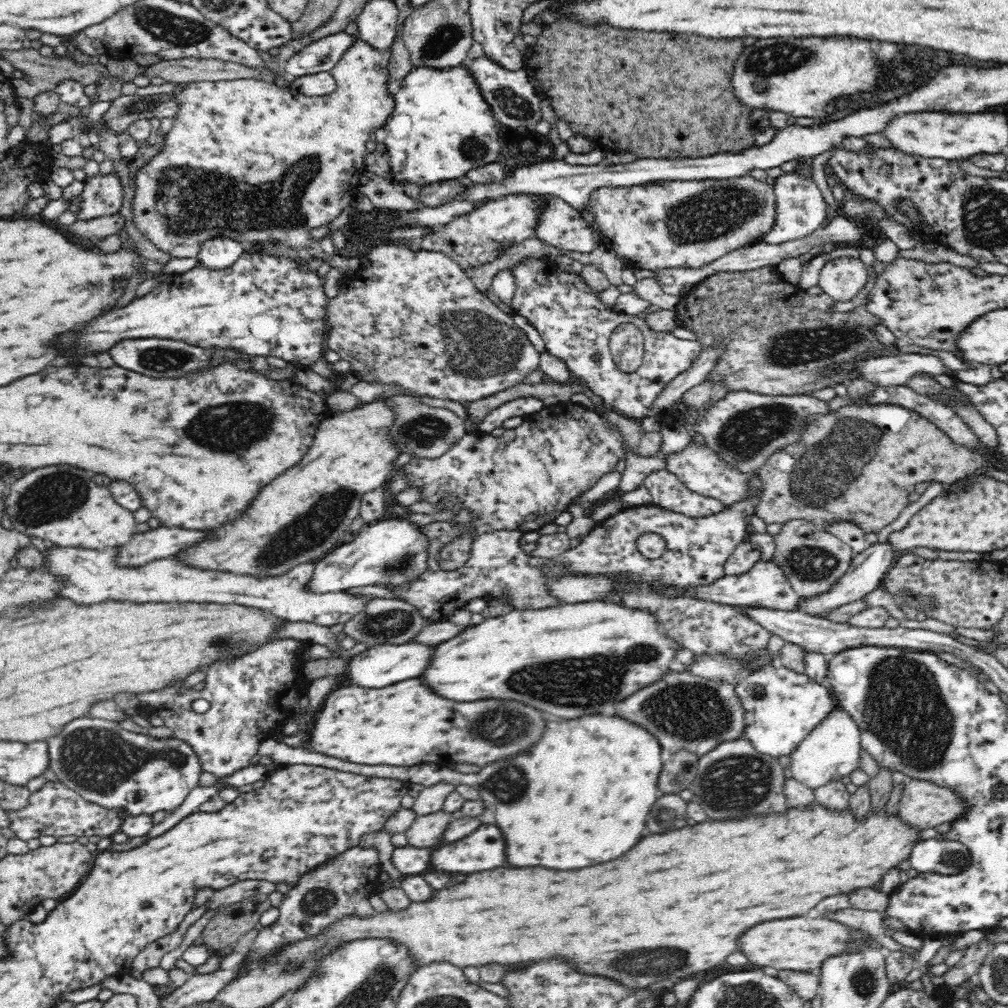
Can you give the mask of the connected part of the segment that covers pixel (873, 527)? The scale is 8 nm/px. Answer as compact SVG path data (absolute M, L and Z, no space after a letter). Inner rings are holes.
M891 402L842 407L808 423L795 445L786 445L775 452L757 470L763 491L755 512L766 525L784 525L791 520L802 519L821 527L833 520L850 520L866 534L878 533L892 524L908 506L907 495L916 483L934 481L954 485L980 473L985 465L984 457L978 451L956 444L916 410Z

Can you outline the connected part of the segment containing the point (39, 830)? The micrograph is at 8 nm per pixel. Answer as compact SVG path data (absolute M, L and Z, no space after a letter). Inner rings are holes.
M58 780L46 781L40 790L31 795L23 809L8 811L7 815L11 820L9 828L18 838L25 841L30 838L40 838L40 836L111 837L116 832L121 832L124 819L117 811L84 800Z

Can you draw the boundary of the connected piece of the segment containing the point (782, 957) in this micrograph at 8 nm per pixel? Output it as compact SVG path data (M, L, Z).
M820 916L820 918L782 918L772 922L762 922L758 926L748 928L738 942L738 950L746 954L746 958L752 964L758 966L772 966L780 972L818 971L824 958L832 954L842 954L850 948L849 926L832 922L832 920Z

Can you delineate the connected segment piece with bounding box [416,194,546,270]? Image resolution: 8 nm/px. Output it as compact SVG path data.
M515 194L488 201L472 212L455 218L452 222L444 226L434 228L433 232L422 236L420 241L416 241L416 243L419 243L420 250L422 251L427 250L448 255L448 258L451 258L464 270L494 262L494 260L502 256L508 248L519 245L527 238L534 237L534 230L536 224L538 224L538 214L540 214L540 211L538 211L538 202L540 202L540 198L543 197L546 197L546 195Z

